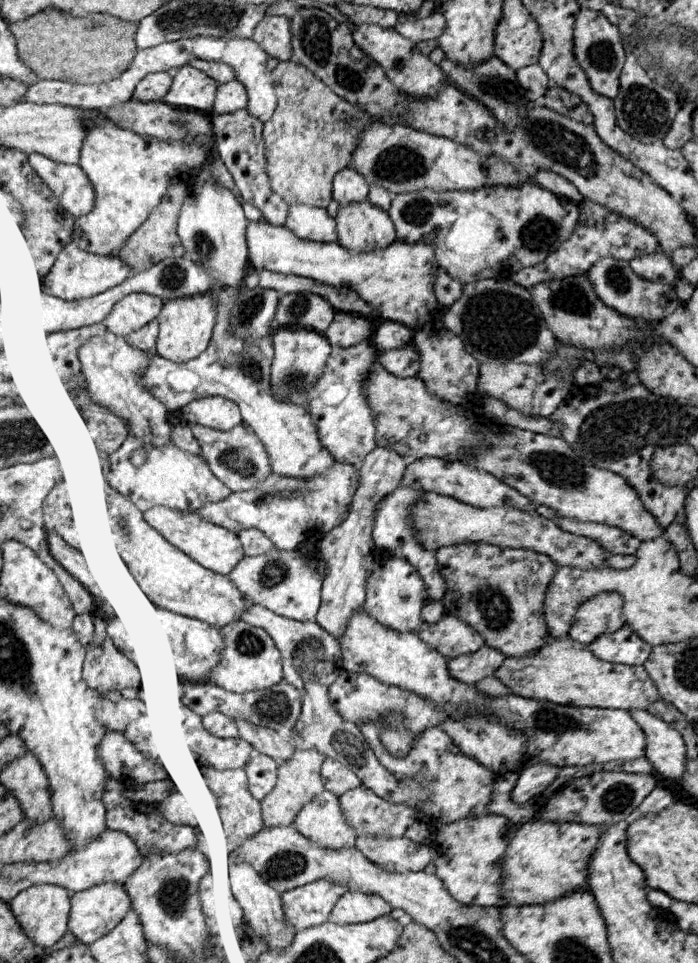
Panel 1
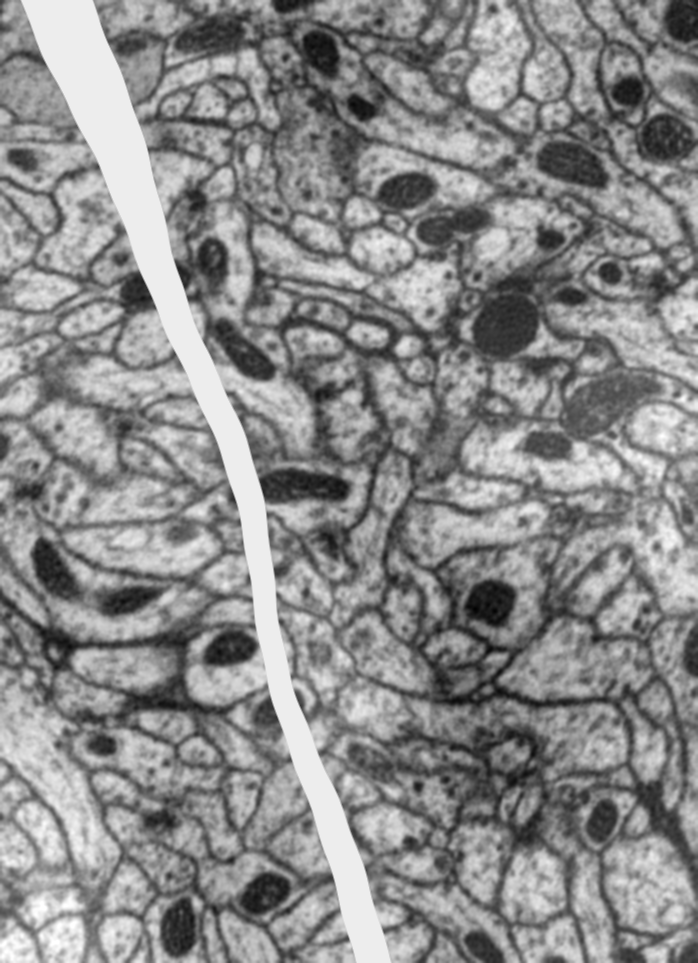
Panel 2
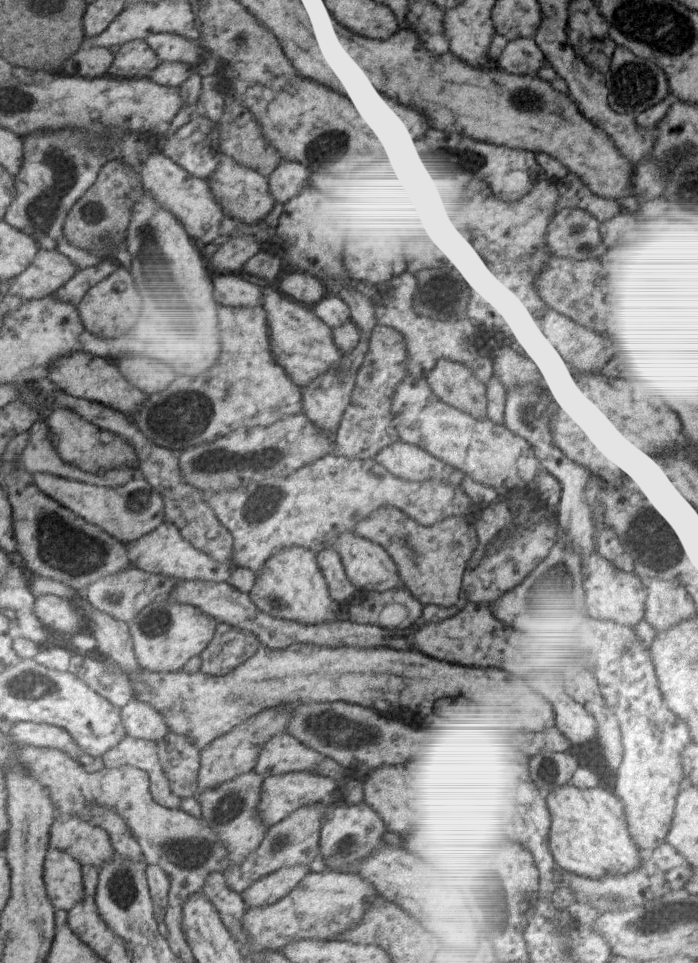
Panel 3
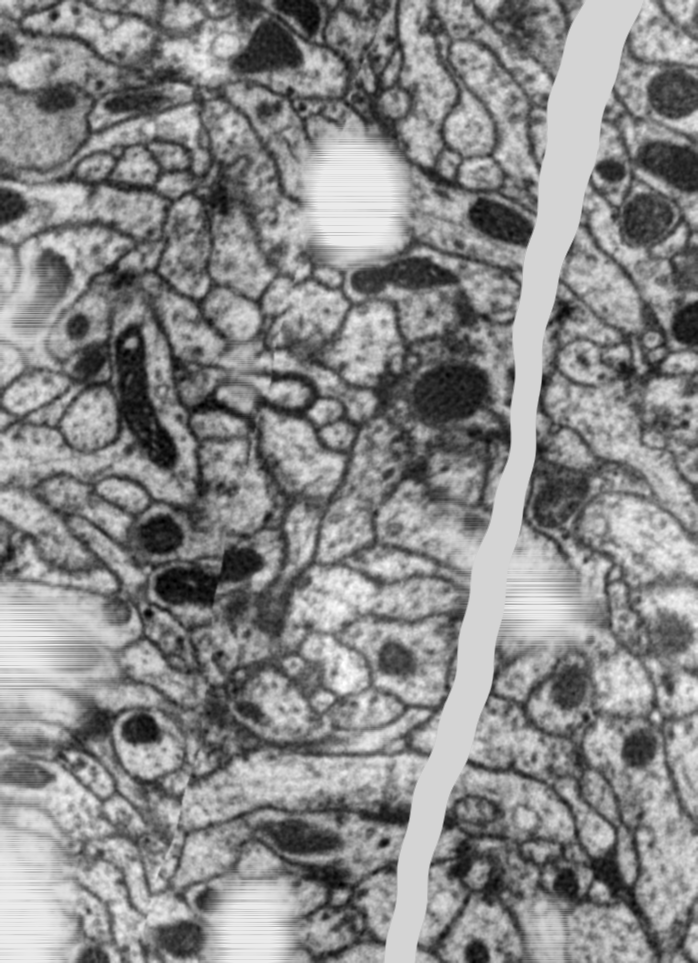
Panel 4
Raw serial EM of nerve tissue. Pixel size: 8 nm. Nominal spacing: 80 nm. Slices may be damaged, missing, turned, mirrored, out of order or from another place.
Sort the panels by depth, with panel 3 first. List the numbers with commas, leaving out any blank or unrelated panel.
3, 4, 2, 1

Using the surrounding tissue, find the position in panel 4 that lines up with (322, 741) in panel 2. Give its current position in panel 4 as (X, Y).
(222, 810)

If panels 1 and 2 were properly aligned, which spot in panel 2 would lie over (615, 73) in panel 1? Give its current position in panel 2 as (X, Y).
(641, 102)

